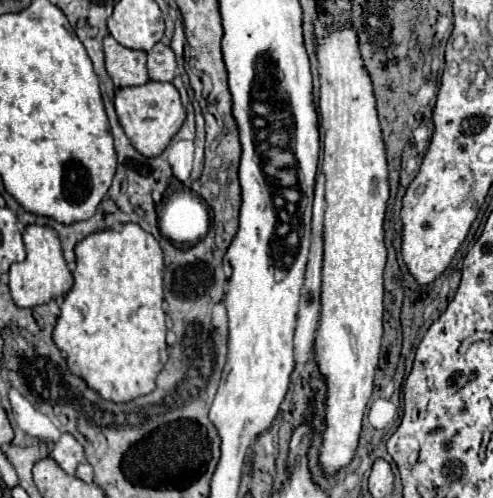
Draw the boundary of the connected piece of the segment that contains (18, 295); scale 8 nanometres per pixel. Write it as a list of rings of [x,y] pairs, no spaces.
[[[28,226],[24,232],[24,246],[26,246],[26,260],[12,264],[10,268],[10,294],[18,308],[34,308],[40,304],[48,304],[50,300],[62,298],[74,284],[72,272],[68,270],[60,240],[52,228],[46,226]]]

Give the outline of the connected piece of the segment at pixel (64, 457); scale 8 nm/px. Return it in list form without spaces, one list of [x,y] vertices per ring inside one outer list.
[[[62,434],[60,440],[56,442],[54,450],[50,452],[50,458],[56,460],[56,464],[66,472],[66,474],[74,474],[76,466],[80,462],[84,462],[84,450],[82,446],[76,442],[74,436],[70,434]]]

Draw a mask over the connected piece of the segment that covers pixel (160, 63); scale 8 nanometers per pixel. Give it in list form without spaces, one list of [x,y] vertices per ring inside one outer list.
[[[158,42],[148,52],[148,74],[150,74],[150,80],[156,80],[156,82],[172,82],[176,74],[176,58],[170,46]]]

